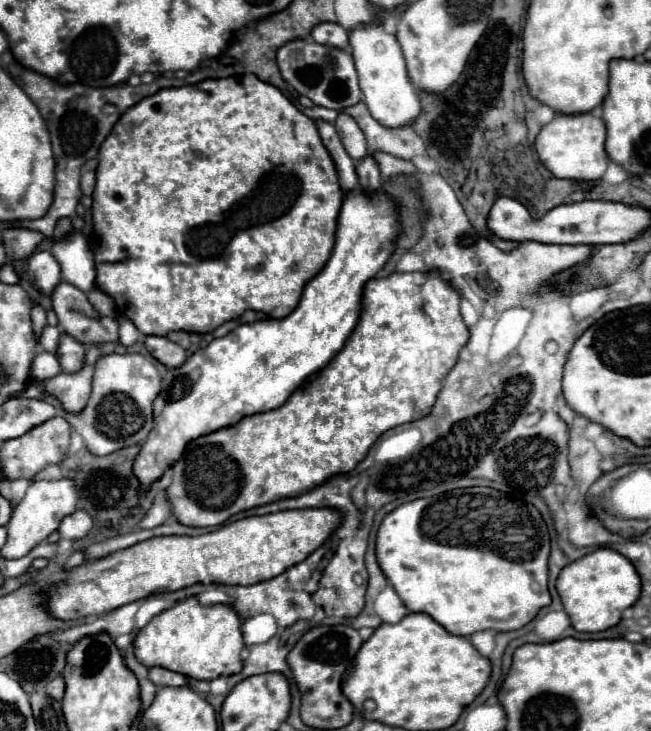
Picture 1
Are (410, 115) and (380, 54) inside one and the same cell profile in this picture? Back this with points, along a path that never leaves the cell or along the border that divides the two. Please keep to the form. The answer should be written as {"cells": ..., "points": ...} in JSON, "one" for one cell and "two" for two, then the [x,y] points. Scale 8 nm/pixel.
{"cells":"one","points":[[396,84]]}

